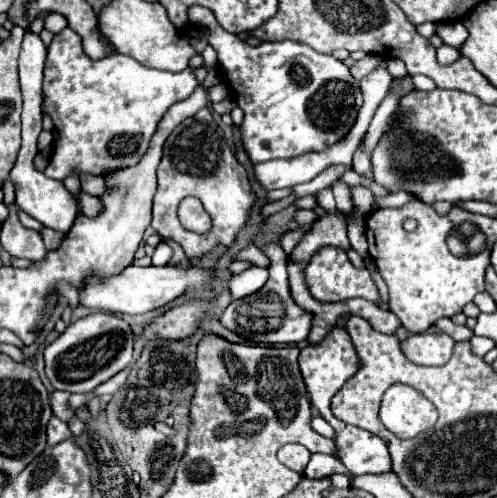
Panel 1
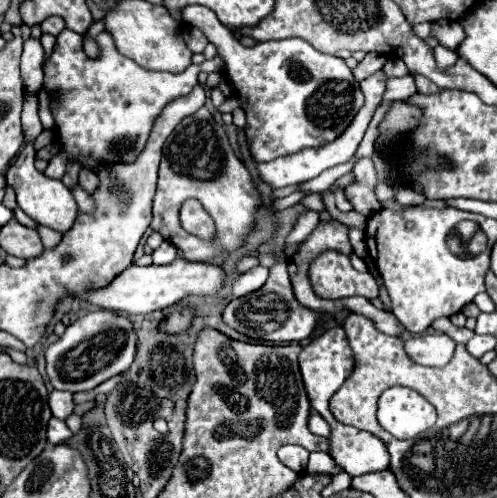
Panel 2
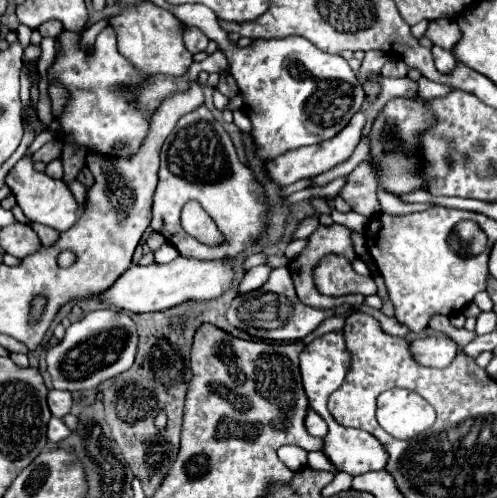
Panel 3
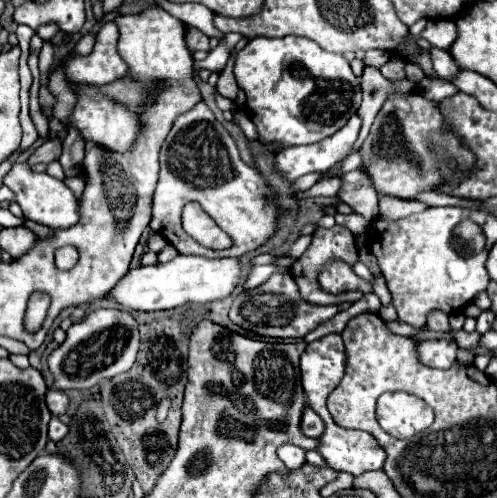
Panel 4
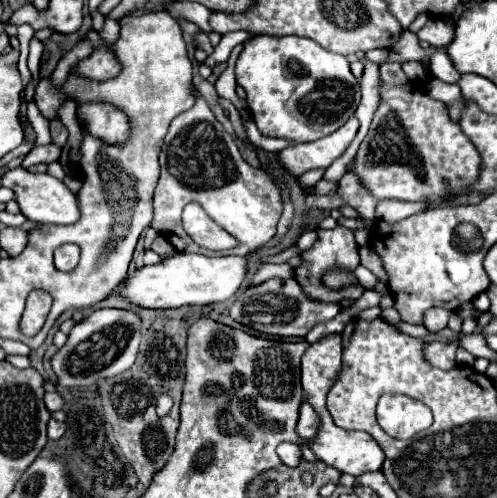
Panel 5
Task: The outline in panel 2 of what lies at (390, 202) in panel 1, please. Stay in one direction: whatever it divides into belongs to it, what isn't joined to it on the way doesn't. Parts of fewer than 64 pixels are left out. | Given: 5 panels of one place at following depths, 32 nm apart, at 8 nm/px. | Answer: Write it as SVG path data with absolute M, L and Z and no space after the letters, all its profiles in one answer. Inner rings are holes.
M412 189L398 191L394 199L400 205L423 204L426 201L426 198L422 193Z

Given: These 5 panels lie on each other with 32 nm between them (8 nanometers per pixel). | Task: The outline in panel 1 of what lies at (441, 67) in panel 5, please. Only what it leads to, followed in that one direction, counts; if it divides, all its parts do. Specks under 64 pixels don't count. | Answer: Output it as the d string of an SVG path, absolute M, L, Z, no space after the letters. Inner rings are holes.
M440 46L438 48L438 60L440 60L440 64L452 64L454 60L458 60L462 54L460 54L460 50L458 48L452 48L452 46Z

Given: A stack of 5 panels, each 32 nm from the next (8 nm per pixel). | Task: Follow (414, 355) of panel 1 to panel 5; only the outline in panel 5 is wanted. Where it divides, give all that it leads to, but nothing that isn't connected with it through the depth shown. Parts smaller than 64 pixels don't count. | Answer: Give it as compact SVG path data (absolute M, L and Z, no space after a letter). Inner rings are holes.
M426 342L424 356L436 368L454 368L456 366L456 342Z

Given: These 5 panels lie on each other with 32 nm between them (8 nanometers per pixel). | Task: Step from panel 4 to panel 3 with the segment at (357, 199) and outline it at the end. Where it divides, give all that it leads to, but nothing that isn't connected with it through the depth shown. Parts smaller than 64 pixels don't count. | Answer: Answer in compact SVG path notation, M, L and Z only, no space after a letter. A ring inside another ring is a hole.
M370 160L360 162L348 176L348 184L342 188L340 194L344 194L346 202L352 206L354 212L372 218L380 212L380 204L376 198L376 170Z

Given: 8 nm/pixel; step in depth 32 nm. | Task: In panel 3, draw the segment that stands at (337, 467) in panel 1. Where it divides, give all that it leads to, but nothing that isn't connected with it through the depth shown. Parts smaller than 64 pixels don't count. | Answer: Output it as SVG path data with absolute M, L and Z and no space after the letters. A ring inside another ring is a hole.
M313 451L308 454L308 466L314 470L328 470L328 472L338 472L334 468L334 464L330 464L330 460L326 460L328 456L322 451Z

